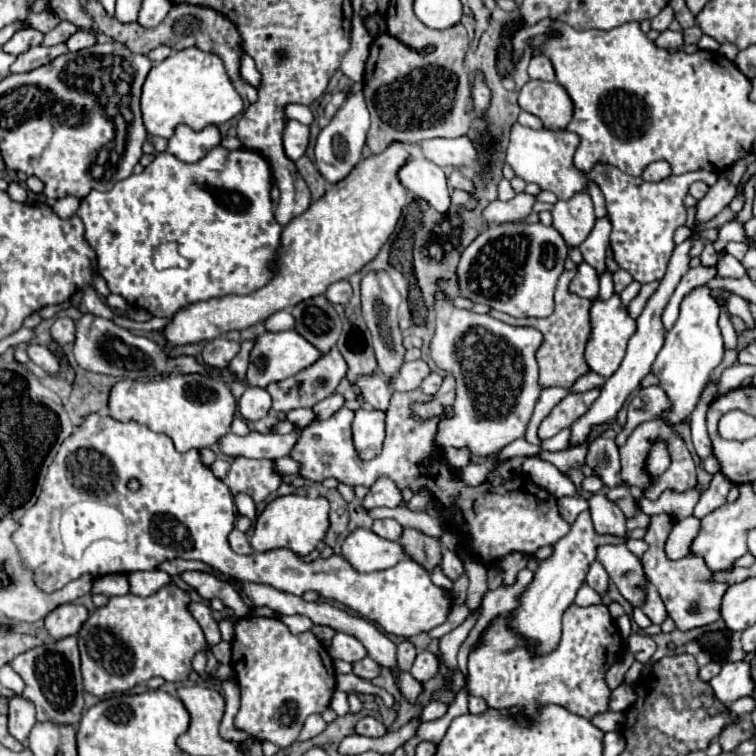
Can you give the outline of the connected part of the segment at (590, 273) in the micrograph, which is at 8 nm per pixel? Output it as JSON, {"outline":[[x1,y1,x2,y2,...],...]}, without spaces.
{"outline":[[580,262,574,274,574,280,570,284,570,290,574,290,574,294,584,296,584,298,594,298,594,294,598,294,598,272,586,264]]}

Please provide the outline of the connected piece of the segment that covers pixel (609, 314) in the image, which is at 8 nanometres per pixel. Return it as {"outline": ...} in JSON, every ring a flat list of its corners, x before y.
{"outline":[[612,294,608,300,600,300,598,296,592,300,592,308,590,308,590,338,586,342,586,352,584,358,590,366,592,372,610,378,610,374,614,374,614,370,618,370,620,362,622,362,622,354,626,352,628,340,636,330,636,320,628,314,628,306,622,304,620,294]]}

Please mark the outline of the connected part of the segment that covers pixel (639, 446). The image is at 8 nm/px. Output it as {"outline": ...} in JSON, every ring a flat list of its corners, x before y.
{"outline":[[660,418,642,422,628,436,626,444,620,448,620,476,630,486,642,486,646,482,646,474,642,474,642,462,646,460,646,450,654,438,662,438,662,434,674,434,674,430,666,430,666,424]]}

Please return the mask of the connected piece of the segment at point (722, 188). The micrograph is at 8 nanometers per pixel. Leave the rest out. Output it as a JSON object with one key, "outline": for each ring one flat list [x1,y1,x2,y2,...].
{"outline":[[718,176,718,182,714,186,710,186,708,194,696,206,698,222,706,222,706,220,714,218,724,206,728,206,732,202,734,196,736,196,736,186,730,180]]}

